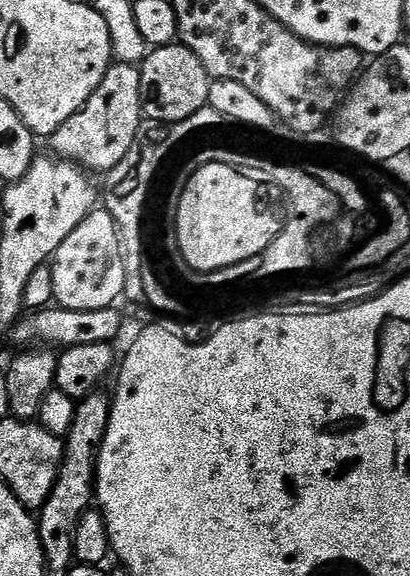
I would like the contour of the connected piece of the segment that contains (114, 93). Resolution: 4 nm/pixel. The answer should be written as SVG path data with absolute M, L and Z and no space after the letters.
M112 61L105 72L97 92L89 96L85 105L57 132L50 135L49 142L58 157L76 163L88 172L111 170L127 158L127 153L136 149L139 125L144 120L143 98L141 96L141 76L139 66Z

